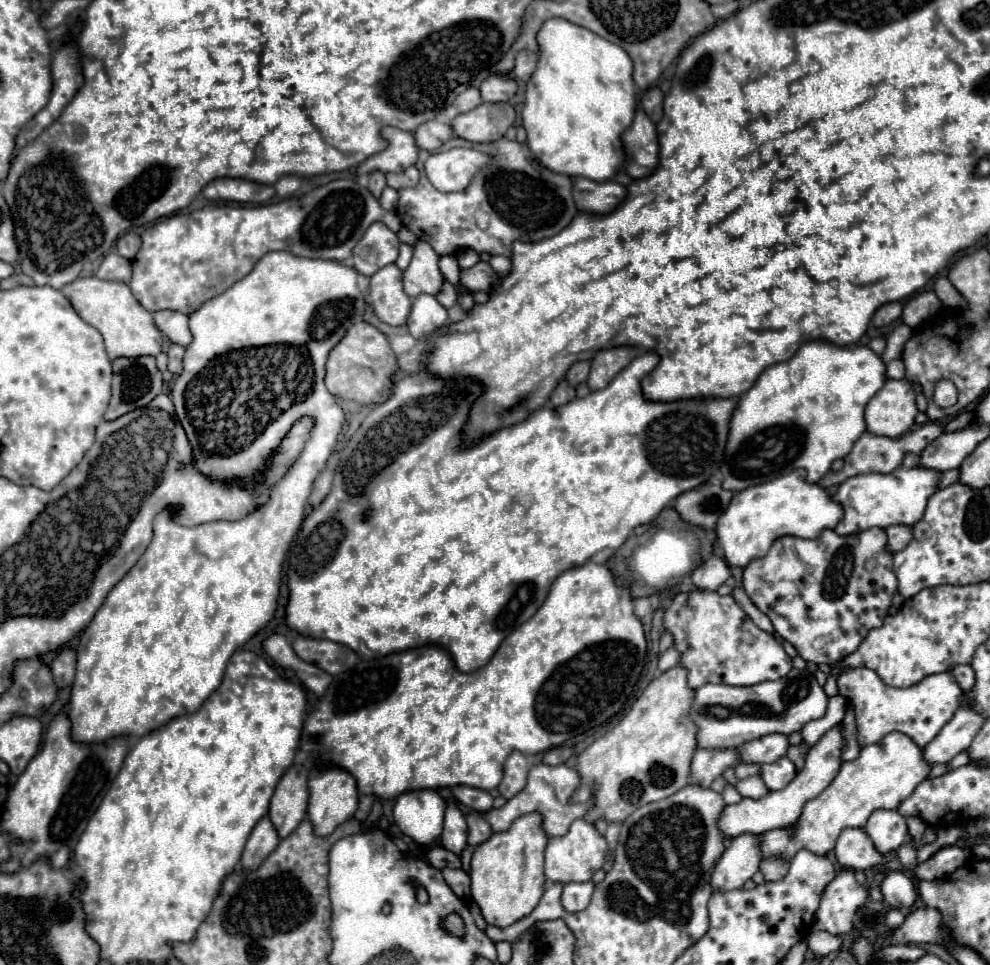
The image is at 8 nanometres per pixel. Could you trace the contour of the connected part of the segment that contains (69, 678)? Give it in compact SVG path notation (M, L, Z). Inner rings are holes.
M62 648L58 652L58 656L52 660L50 668L52 668L52 674L54 674L58 688L72 684L74 674L76 674L76 650L74 648Z

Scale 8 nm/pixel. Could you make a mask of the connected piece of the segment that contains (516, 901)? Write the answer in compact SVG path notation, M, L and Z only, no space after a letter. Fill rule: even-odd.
M526 814L510 826L506 832L494 832L472 854L470 880L472 898L480 906L488 924L506 928L524 916L528 916L544 894L544 848L548 836L542 830L542 814Z

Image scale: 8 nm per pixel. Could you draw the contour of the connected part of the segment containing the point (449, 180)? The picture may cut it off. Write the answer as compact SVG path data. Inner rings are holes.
M452 148L448 152L436 152L426 160L426 174L434 188L440 192L464 190L474 174L484 170L492 162L492 156L474 148Z

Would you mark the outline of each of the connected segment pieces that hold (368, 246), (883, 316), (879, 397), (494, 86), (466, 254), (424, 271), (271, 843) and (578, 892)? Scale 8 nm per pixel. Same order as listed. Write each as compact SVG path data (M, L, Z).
M374 222L354 248L354 268L364 276L372 276L386 264L396 262L398 246L400 240L396 232L382 222Z
M890 302L890 304L884 304L876 310L874 318L872 318L872 324L876 328L882 328L882 326L888 326L892 324L894 320L898 320L902 316L902 306L898 302Z
M904 378L886 380L884 388L870 400L870 404L866 408L866 426L868 426L868 432L872 432L872 434L898 438L912 428L916 414L918 414L918 408L916 408L916 392L912 388L912 382L904 380Z
M490 74L480 86L484 102L508 102L516 90L518 84L510 74Z
M462 250L462 252L456 254L456 260L458 260L460 270L468 270L468 268L472 268L480 260L480 256L474 250Z
M420 240L414 246L414 256L408 270L404 272L404 290L412 298L418 294L436 296L442 284L444 274L438 268L438 254L428 242Z
M264 816L252 830L246 850L242 854L242 868L244 870L254 870L256 866L260 866L264 862L264 858L268 858L268 854L278 846L280 838L276 828L272 826L270 818Z
M568 882L562 890L562 906L568 912L580 912L588 906L594 892L594 882Z

